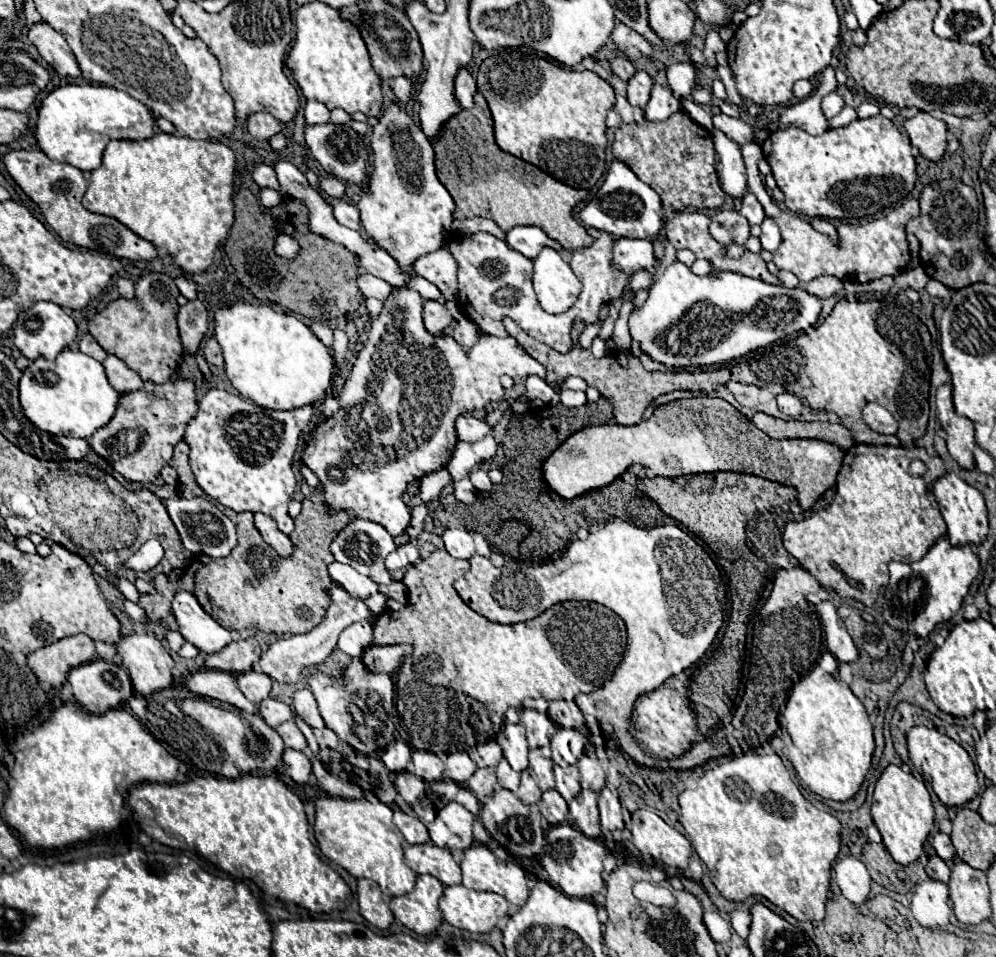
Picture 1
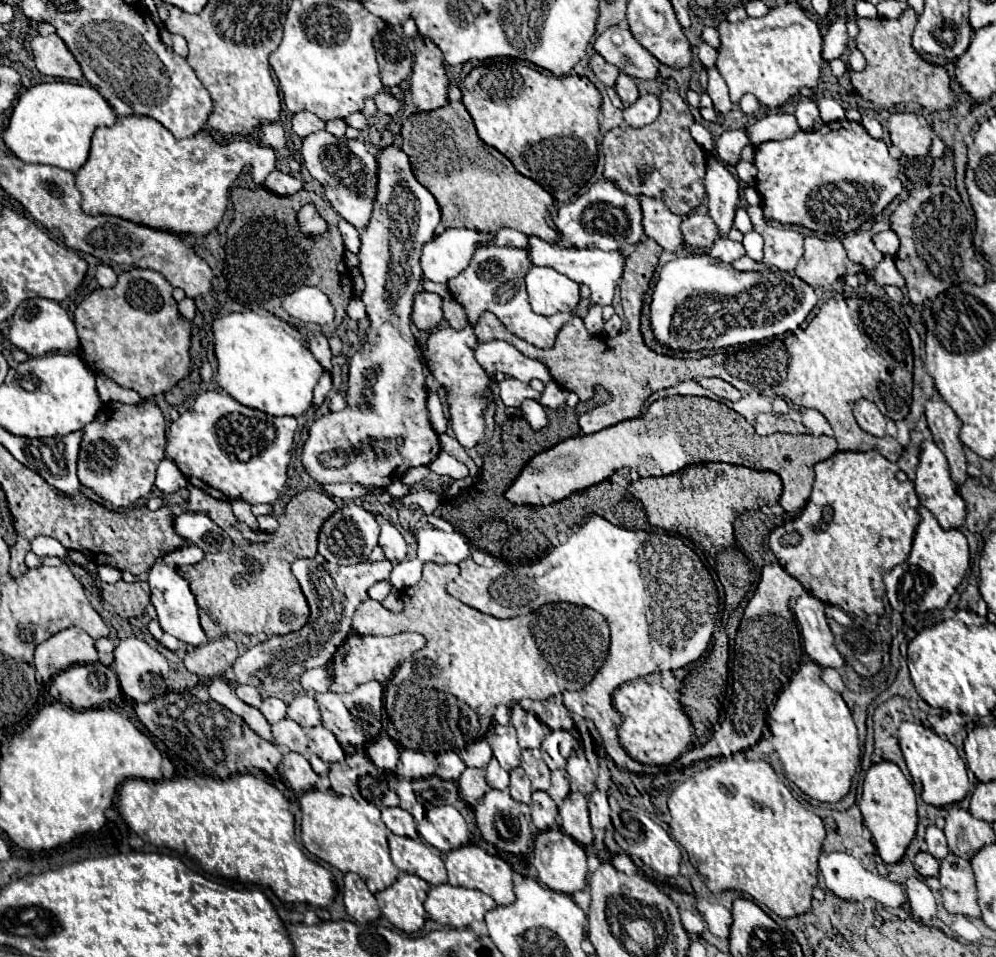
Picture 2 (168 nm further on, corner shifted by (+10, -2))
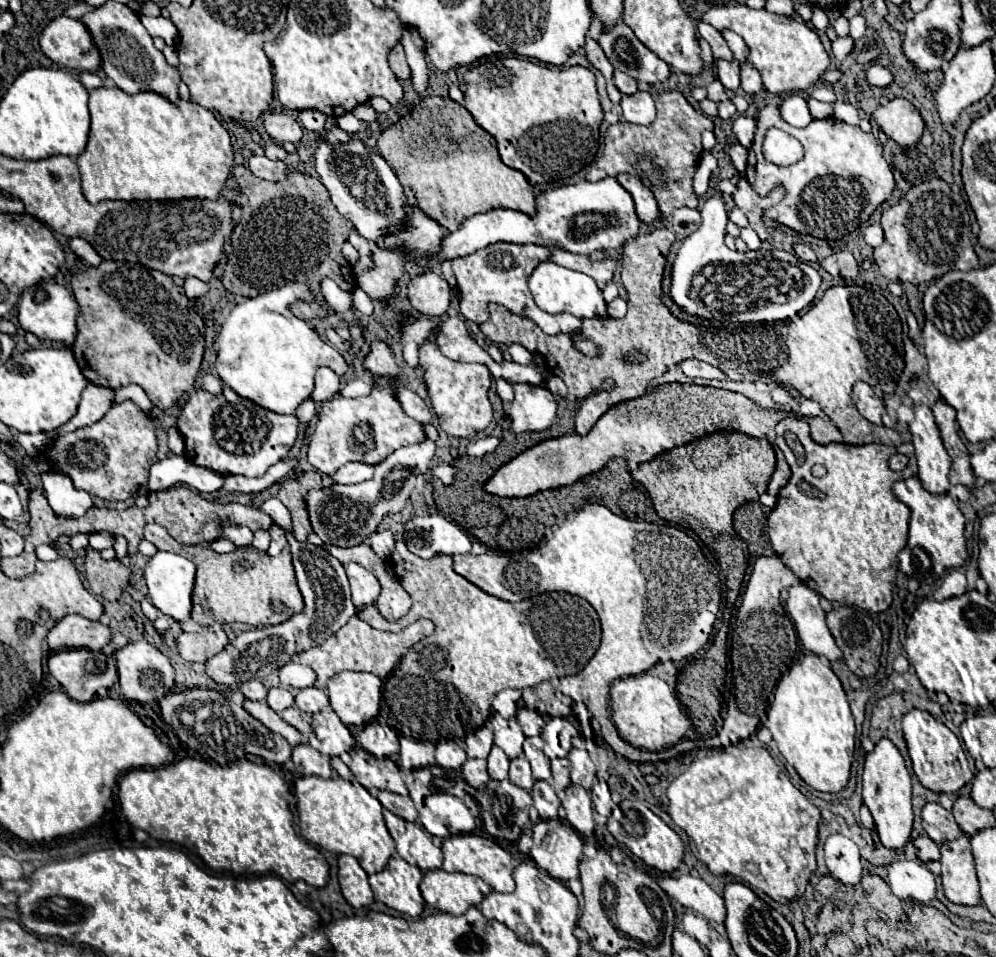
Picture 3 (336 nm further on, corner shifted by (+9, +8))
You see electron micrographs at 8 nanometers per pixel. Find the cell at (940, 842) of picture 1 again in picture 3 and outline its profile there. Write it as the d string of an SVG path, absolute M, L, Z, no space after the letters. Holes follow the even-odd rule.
M930 802L924 806L922 826L936 844L944 844L944 842L950 842L962 836L958 824L954 822L954 816L936 802Z

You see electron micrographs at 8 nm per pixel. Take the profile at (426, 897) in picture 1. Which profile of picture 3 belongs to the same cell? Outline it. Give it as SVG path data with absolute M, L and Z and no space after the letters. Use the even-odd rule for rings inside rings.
M392 856L380 874L370 876L370 886L376 900L412 918L420 916L424 910L424 898L418 888L420 882L422 870L408 864L400 856Z

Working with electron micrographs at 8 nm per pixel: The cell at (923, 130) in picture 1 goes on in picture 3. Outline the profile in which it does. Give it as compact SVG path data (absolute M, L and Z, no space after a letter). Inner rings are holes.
M894 98L874 112L880 130L900 146L916 146L924 132L918 108L906 98Z

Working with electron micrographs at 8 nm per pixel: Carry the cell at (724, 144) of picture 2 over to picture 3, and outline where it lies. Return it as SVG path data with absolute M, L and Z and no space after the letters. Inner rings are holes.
M728 142L728 144L724 144L724 152L732 158L732 162L734 162L734 166L736 166L736 170L744 170L744 166L746 166L746 156L748 156L748 150L740 144L740 142Z

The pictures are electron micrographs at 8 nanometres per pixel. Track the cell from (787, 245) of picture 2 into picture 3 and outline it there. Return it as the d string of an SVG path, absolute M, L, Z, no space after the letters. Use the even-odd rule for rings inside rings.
M740 180L740 182L738 182L738 192L734 192L732 196L734 196L736 206L742 208L742 212L748 216L748 222L750 222L750 226L758 232L760 240L766 242L766 240L770 238L770 230L768 230L768 226L764 224L762 214L764 214L764 210L766 210L768 206L772 206L772 200L780 200L780 198L784 196L784 192L782 192L780 188L776 188L770 196L760 198L760 196L752 190L752 186L750 186L746 180Z

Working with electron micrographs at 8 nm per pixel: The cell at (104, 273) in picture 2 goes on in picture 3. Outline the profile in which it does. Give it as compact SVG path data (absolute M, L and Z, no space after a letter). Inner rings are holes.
M72 238L70 248L72 248L80 258L84 258L90 266L98 266L98 264L102 264L102 258L98 256L98 252L94 252L94 248L92 248L86 240L82 240L82 238Z

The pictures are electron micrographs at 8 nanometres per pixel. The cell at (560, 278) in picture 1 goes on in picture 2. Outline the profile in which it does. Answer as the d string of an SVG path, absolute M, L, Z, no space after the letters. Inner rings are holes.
M533 266L527 272L527 294L535 314L551 316L557 312L571 312L579 302L579 286L553 268Z

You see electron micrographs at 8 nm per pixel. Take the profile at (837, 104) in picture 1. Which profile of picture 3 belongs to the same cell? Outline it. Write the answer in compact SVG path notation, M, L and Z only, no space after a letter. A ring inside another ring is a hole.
M788 96L780 106L780 114L788 124L792 124L796 128L804 128L806 124L812 122L808 104L802 96Z

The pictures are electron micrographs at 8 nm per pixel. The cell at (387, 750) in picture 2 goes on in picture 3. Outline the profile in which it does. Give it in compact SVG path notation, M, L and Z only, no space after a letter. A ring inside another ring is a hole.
M368 722L360 732L360 744L364 750L378 758L390 758L398 752L398 736L386 724Z

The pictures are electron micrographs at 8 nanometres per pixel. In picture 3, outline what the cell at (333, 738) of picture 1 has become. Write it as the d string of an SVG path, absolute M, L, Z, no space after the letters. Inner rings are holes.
M323 709L315 713L312 716L312 726L315 728L316 739L311 739L309 744L322 754L340 756L342 752L350 752L353 749L353 735L333 710Z

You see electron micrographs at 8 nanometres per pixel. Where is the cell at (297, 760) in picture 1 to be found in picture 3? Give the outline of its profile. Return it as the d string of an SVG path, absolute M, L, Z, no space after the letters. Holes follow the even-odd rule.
M298 744L292 748L292 762L294 770L302 776L322 776L332 778L332 768L328 758L314 750L310 744Z

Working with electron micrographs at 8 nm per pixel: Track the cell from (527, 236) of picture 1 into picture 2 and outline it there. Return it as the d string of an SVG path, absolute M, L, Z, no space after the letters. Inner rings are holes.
M529 238L531 240L531 260L535 266L549 266L561 274L565 274L567 278L571 278L577 284L583 284L591 290L591 300L595 304L607 306L613 302L613 288L617 286L621 274L623 274L623 266L625 266L625 258L621 252L603 252L603 250L573 250L573 248L565 248L565 246L557 246L557 244L547 244L539 238Z

